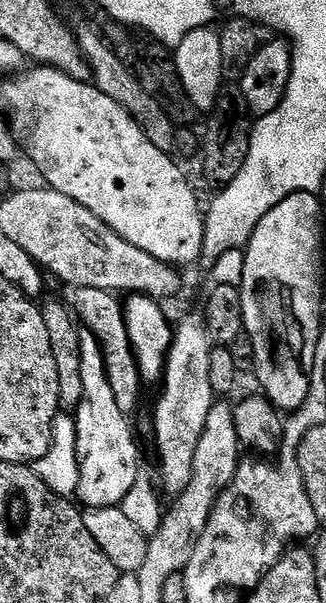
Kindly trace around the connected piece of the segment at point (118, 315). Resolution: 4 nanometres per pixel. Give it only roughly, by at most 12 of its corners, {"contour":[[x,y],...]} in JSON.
{"contour":[[74,287],[73,313],[95,337],[117,408],[139,406],[139,365],[118,293]]}

